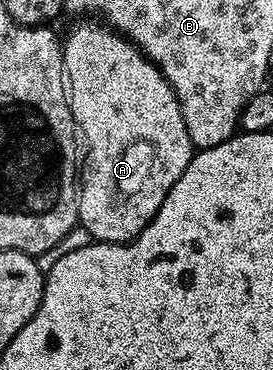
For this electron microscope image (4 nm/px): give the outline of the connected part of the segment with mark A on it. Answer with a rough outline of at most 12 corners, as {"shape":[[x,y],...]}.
{"shape":[[107,23],[63,37],[79,223],[133,240],[194,155],[165,76]]}

